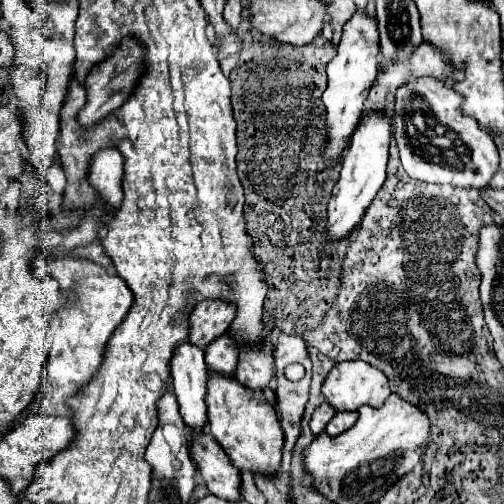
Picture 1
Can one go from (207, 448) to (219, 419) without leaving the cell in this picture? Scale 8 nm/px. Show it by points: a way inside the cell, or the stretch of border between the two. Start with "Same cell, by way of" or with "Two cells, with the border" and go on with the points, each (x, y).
Two cells, with the border (209, 425), (212, 436), (224, 449), (224, 452), (228, 454), (232, 464), (235, 464), (236, 468), (241, 470)

